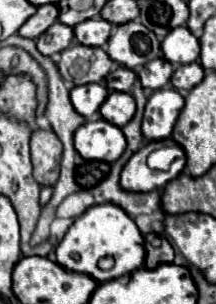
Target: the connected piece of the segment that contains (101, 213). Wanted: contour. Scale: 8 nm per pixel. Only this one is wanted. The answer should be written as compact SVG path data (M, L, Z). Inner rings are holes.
M99 204L87 208L79 218L75 218L63 240L57 244L55 256L57 264L65 270L87 274L97 282L107 282L125 276L133 270L139 270L145 260L145 248L139 228L121 208L117 208L117 204ZM105 256L111 256L115 260L115 266L111 270L97 268L97 262Z

